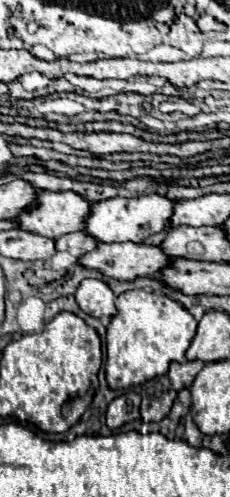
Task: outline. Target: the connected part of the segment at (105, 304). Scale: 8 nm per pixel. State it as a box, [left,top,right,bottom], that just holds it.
[76,278,114,318]

